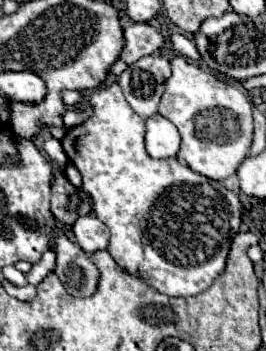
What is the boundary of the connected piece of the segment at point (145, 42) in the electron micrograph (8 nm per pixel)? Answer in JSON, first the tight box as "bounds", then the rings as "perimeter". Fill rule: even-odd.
{"bounds":[120,23,166,65],"perimeter":[[[132,23],[124,29],[124,47],[120,59],[128,65],[136,63],[140,57],[156,53],[166,39],[158,29],[148,23]]]}

